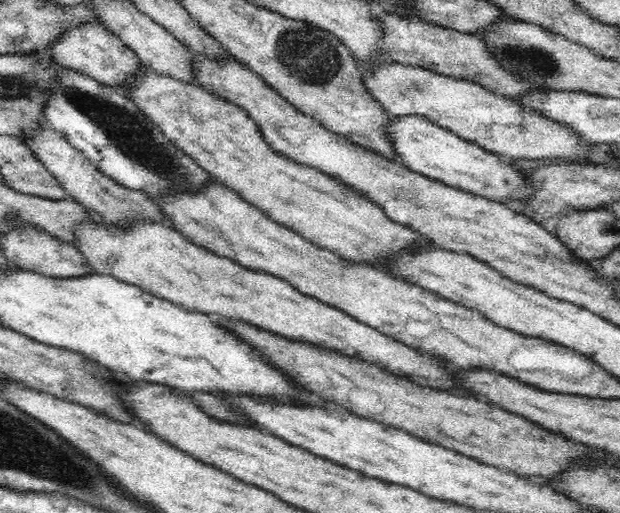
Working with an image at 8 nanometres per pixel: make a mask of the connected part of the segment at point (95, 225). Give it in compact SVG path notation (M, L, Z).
M93 212L92 215L73 226L73 244L95 273L111 275L185 310L241 319L287 339L307 341L356 357L421 386L467 394L454 380L455 375L451 375L440 362L430 360L412 347L354 320L342 310L300 293L283 279L245 268L230 258L188 241L173 227L156 220L131 220L118 226L105 222Z

